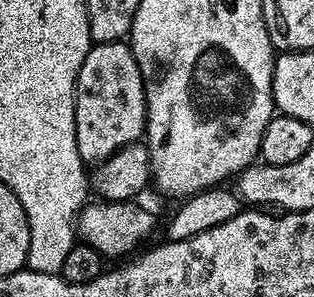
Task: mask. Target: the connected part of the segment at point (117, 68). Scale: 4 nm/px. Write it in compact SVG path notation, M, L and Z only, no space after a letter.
M116 40L93 44L77 75L75 98L75 146L86 165L102 164L123 146L136 144L145 135L147 102L145 83L128 43Z

